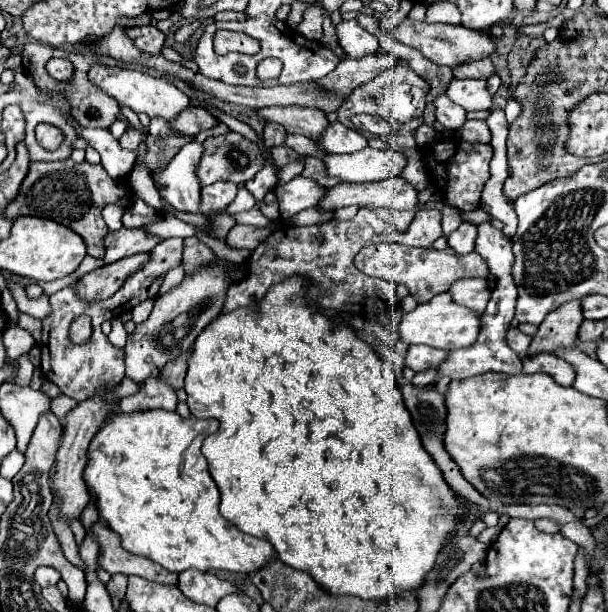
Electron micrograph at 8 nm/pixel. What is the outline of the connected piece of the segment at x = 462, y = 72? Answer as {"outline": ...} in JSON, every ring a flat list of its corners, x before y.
{"outline":[[487,56,481,58,481,60,475,60,475,62,455,66,451,70,453,70,455,78,489,78,495,72,493,64,491,64,491,60]]}

